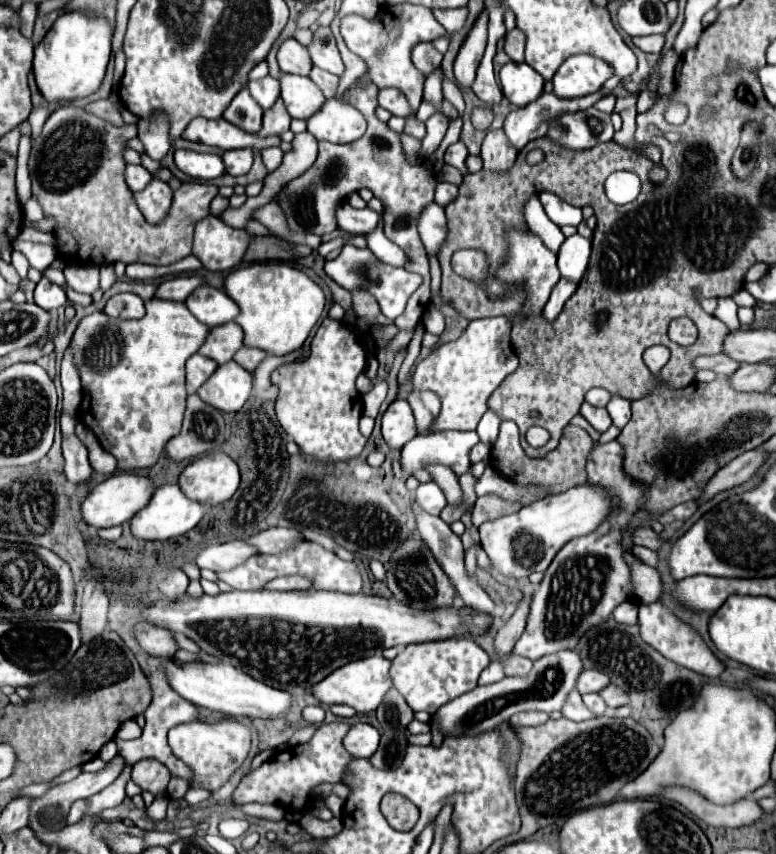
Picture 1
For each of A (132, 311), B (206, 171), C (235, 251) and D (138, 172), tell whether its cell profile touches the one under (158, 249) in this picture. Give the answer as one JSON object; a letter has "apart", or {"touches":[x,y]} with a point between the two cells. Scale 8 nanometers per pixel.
{"A":"apart","B":{"touches":[197,180]},"C":{"touches":[194,230]},"D":{"touches":[126,180]}}

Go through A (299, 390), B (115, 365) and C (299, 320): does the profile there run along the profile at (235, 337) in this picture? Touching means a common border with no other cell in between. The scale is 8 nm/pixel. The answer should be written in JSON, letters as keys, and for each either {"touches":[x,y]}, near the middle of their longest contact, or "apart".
{"A":"apart","B":{"touches":[203,341]},"C":{"touches":[242,331]}}

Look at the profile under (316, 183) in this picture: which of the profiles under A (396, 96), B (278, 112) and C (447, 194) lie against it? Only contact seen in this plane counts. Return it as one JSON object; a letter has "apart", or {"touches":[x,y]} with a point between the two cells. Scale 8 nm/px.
{"A":{"touches":[377,98]},"B":"apart","C":{"touches":[434,191]}}

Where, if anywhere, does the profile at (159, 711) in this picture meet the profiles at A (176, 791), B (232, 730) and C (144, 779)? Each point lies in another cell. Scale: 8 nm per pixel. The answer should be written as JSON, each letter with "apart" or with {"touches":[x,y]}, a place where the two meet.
{"A":{"touches":[180,777]},"B":{"touches":[172,750]},"C":{"touches":[158,761]}}

